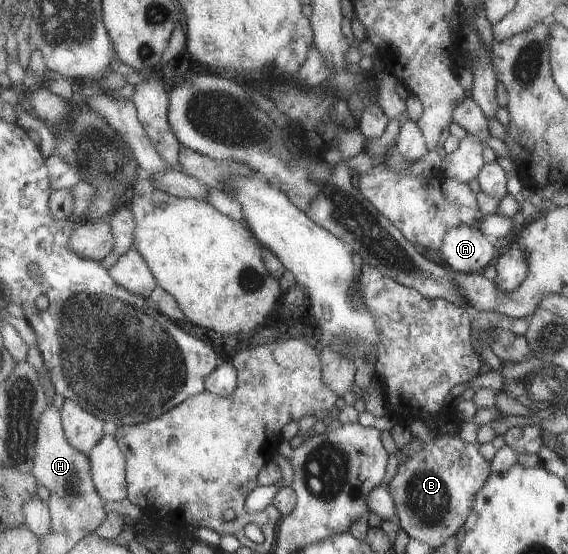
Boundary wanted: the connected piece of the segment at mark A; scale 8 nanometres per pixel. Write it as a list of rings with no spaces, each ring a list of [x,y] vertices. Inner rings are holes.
[[[458,225],[444,237],[442,253],[447,267],[458,273],[482,273],[496,262],[498,241],[470,225]]]

